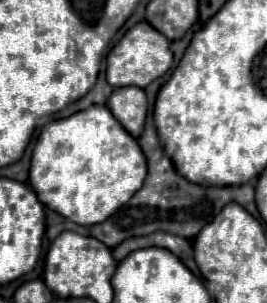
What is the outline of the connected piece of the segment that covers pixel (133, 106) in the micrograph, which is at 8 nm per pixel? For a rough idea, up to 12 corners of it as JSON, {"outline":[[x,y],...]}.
{"outline":[[114,89],[106,105],[132,137],[142,135],[146,93]]}

